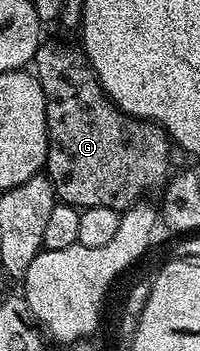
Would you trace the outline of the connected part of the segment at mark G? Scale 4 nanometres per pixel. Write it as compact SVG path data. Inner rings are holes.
M45 41L33 58L32 66L41 83L47 109L49 148L43 171L53 184L54 193L60 202L69 203L78 209L106 207L120 213L138 202L148 187L160 188L166 182L170 174L171 140L158 123L147 123L143 119L132 119L123 114L105 95L84 50L74 47L60 47L57 43Z

